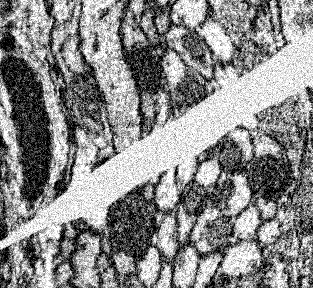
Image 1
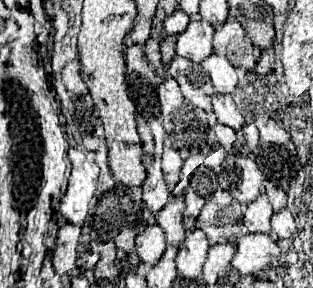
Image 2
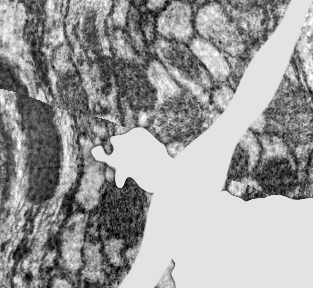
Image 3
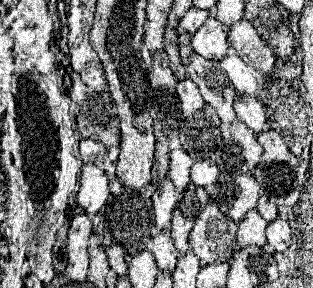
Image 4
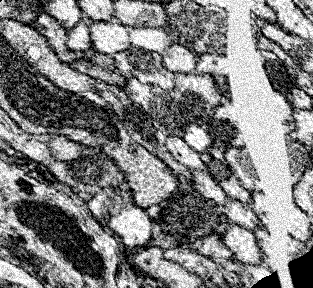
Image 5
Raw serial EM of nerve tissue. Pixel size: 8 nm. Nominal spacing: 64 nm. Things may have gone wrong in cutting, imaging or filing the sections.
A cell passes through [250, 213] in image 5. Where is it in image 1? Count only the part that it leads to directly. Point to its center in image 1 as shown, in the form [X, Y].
[166, 235]

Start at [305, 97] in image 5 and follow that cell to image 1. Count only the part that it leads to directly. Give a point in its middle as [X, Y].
[268, 207]

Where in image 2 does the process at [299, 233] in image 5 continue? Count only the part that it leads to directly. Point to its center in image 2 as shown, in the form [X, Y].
[190, 257]

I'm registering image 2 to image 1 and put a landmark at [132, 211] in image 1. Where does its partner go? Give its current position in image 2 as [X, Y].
[114, 201]

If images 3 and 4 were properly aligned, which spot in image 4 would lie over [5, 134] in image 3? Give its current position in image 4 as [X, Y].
[0, 133]

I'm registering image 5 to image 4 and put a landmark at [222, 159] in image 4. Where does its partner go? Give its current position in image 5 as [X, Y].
[188, 114]

